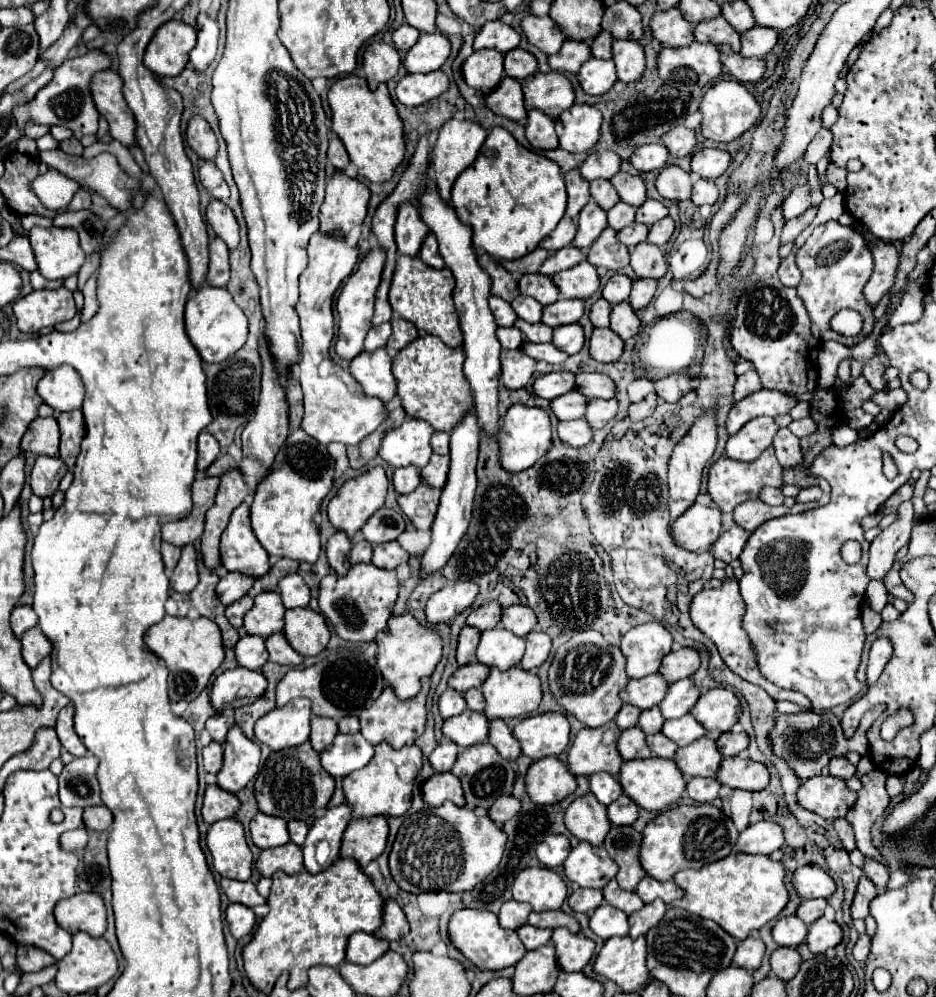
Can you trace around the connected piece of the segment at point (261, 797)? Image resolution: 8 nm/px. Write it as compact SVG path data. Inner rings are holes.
M308 741L298 747L272 753L254 783L258 809L266 815L276 815L286 821L300 819L312 823L316 815L320 815L318 809L326 809L332 793L334 779L328 773L324 773L324 767L320 765L320 755L312 749Z

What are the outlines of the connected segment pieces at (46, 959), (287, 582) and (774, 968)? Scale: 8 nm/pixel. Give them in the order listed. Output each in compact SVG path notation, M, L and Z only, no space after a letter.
M18 945L16 949L16 959L18 959L18 967L24 973L30 971L40 971L52 963L56 963L56 959L52 959L48 953L44 953L38 947L30 947L30 945Z
M290 573L288 577L280 579L278 593L282 597L282 603L286 609L294 607L308 607L310 601L310 589L304 583L304 579L298 573Z
M778 947L770 955L770 971L782 981L790 981L796 975L796 969L800 967L802 957L794 947Z

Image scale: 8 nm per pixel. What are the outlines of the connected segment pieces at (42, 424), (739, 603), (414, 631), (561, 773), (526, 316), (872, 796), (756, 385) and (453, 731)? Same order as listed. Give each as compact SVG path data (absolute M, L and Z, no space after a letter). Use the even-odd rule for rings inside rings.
M38 417L30 423L26 435L22 437L20 449L24 453L34 453L38 455L48 455L48 457L58 457L58 443L60 443L60 431L58 431L58 421L54 417Z
M732 579L732 581L724 581L722 587L718 589L702 589L700 593L694 595L692 603L690 603L690 619L692 623L696 625L696 629L700 629L716 647L718 647L718 653L722 657L722 661L736 673L740 675L742 679L762 687L764 691L768 691L768 695L772 699L784 699L784 701L792 701L792 703L798 703L802 705L804 709L810 709L812 705L808 703L808 697L802 697L802 703L798 699L798 693L792 693L792 691L784 691L776 685L772 685L770 681L766 681L764 677L760 677L760 671L756 669L756 659L752 657L752 645L748 645L748 637L744 637L744 629L740 629L740 617L744 615L744 601L740 597L740 591L738 591L738 581Z
M410 613L390 617L388 619L388 633L380 633L376 637L378 653L376 663L382 671L384 681L394 689L398 699L410 699L420 691L420 679L432 675L436 663L442 657L442 639L432 627L420 625Z
M558 757L534 761L524 777L526 793L536 805L558 803L576 789L576 779Z
M518 295L510 305L516 311L516 315L522 317L524 321L528 321L528 323L538 323L540 317L542 317L542 305L532 297Z
M872 769L862 777L862 789L858 791L858 799L844 817L854 827L856 849L862 851L866 857L876 857L880 863L884 863L884 859L880 857L878 849L872 845L870 829L876 817L886 811L888 803L890 795L886 791L886 777L884 773L880 773L880 769Z
M750 369L746 371L744 375L740 375L736 379L736 385L734 385L734 401L742 401L744 397L756 393L762 389L762 383L760 383L760 377L756 373L756 369Z
M466 709L464 713L446 719L442 725L442 733L458 747L484 743L488 739L488 719L484 717L484 713L472 713L470 709Z

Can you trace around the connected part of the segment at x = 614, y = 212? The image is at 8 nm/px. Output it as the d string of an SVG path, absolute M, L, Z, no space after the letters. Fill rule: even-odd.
M620 201L608 211L608 227L614 231L620 231L622 227L634 223L634 215L636 215L636 209Z

